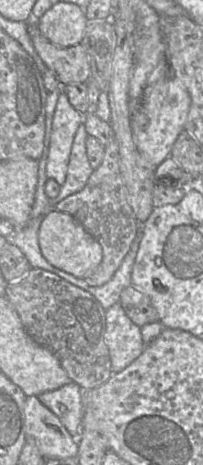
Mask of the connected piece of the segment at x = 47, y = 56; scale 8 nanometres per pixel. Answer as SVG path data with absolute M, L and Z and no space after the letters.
M34 19L29 22L29 35L39 58L56 74L61 86L87 82L90 78L90 62L81 44L71 47L52 44L40 33Z

